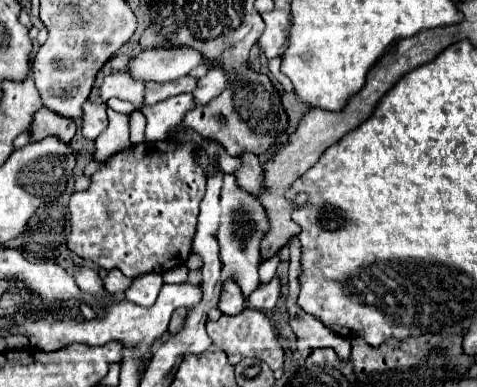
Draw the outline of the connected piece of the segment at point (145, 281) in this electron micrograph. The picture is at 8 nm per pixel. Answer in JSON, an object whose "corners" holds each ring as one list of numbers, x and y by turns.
{"corners":[[158,273,142,275,142,277,132,281,132,285,124,291,124,297,142,307,148,308,155,303,162,283,164,283,162,275,158,275]]}

